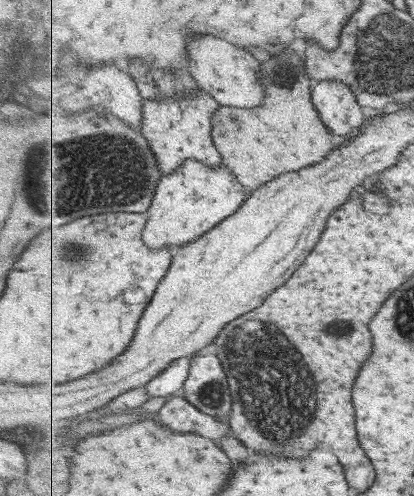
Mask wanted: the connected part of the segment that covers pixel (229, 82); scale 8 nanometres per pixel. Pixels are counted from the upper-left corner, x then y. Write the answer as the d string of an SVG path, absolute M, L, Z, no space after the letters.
M201 36L191 42L189 46L191 58L188 58L186 69L195 76L201 89L212 94L217 102L223 106L237 106L237 108L257 108L265 100L265 87L259 78L261 62L249 54L247 50L241 50L233 46L231 42L225 42L215 36Z

